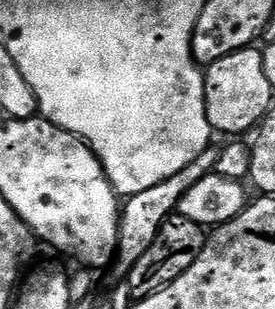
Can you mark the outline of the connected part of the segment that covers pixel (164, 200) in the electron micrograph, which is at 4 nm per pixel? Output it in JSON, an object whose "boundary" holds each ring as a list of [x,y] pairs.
{"boundary":[[[209,148],[200,151],[198,160],[194,160],[182,172],[170,176],[170,180],[162,180],[162,184],[154,184],[154,188],[146,188],[146,192],[127,195],[126,201],[120,207],[120,223],[116,233],[116,252],[114,261],[116,261],[116,278],[120,280],[127,279],[132,273],[134,264],[146,256],[146,248],[154,244],[154,236],[158,236],[158,228],[168,217],[179,207],[182,196],[198,184],[206,175],[213,173],[216,168],[217,151]]]}

